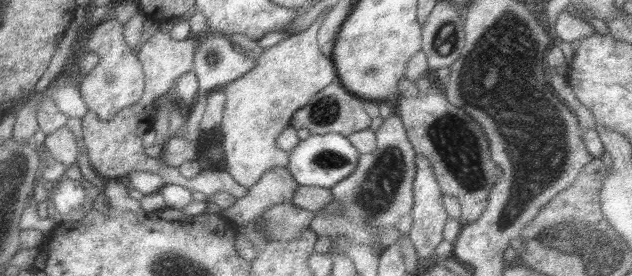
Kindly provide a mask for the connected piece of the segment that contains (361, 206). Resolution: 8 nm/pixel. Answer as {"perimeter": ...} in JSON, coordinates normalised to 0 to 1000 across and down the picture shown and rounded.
{"perimeter":[[[619,413],[593,471],[597,536],[587,558],[571,558],[565,609],[540,659],[524,681],[527,725],[536,725],[543,746],[543,783],[521,783],[502,768],[492,797],[492,833],[502,855],[533,862],[536,848],[571,884],[600,884],[606,906],[606,870],[597,870],[597,833],[622,826],[634,790],[647,783],[653,754],[653,652],[657,652],[657,551],[644,514],[644,471],[631,420]]]}

